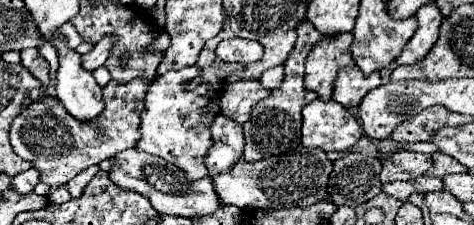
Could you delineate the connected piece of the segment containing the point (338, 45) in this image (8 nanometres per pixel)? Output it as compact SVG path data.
M339 34L333 38L321 38L319 44L307 56L307 90L313 90L319 100L331 100L335 78L341 68L353 64L349 46L353 42L351 34Z

